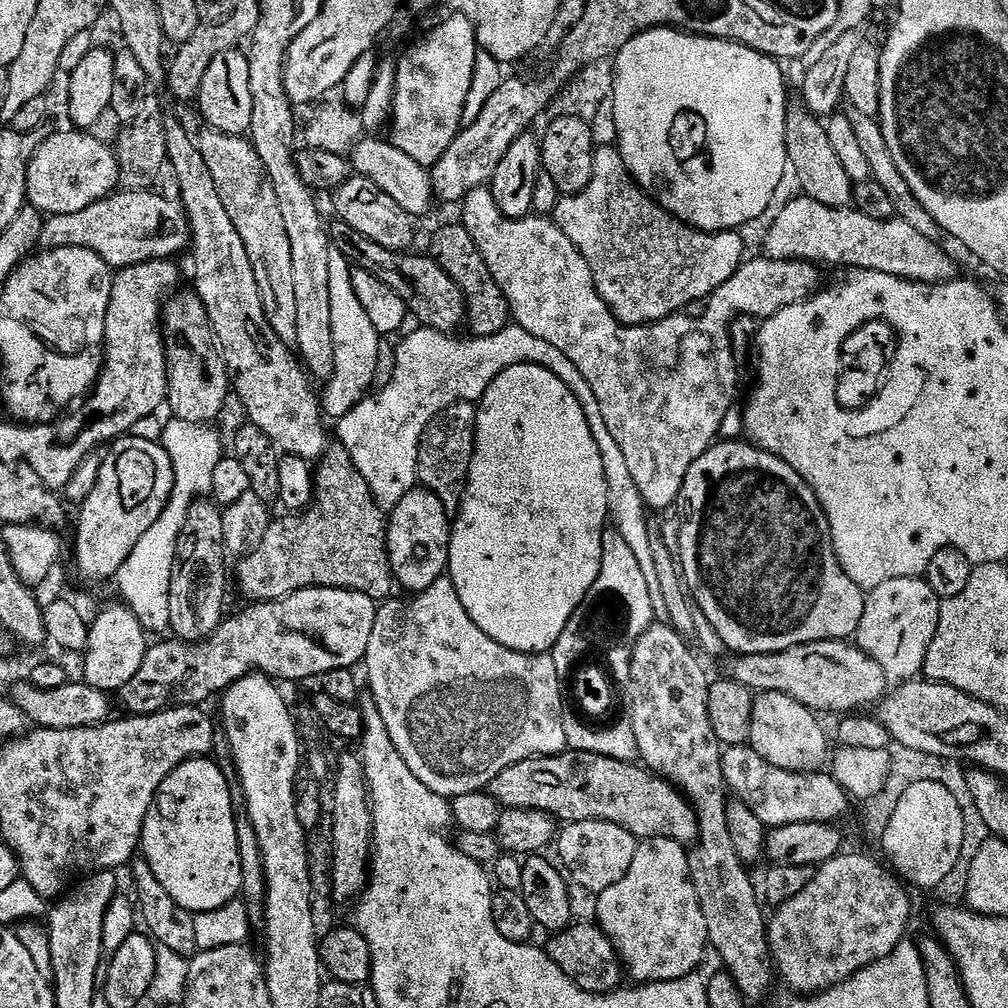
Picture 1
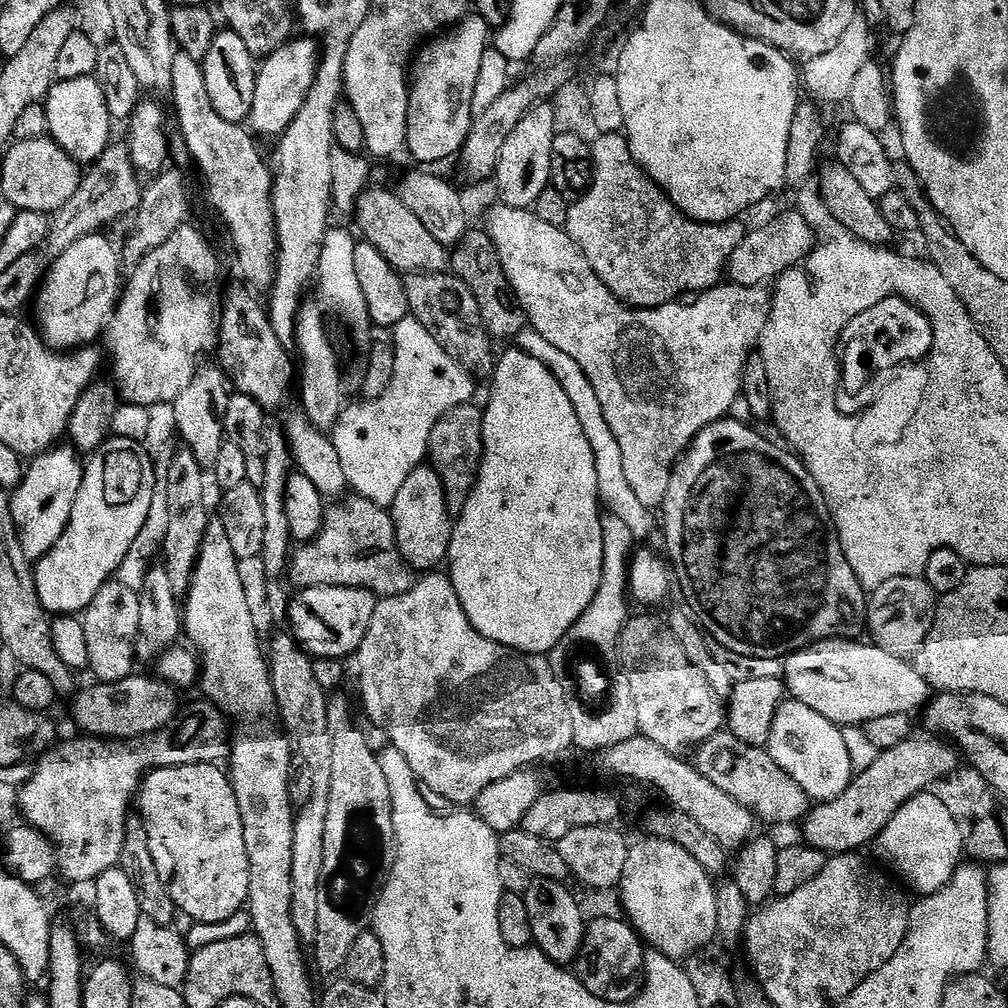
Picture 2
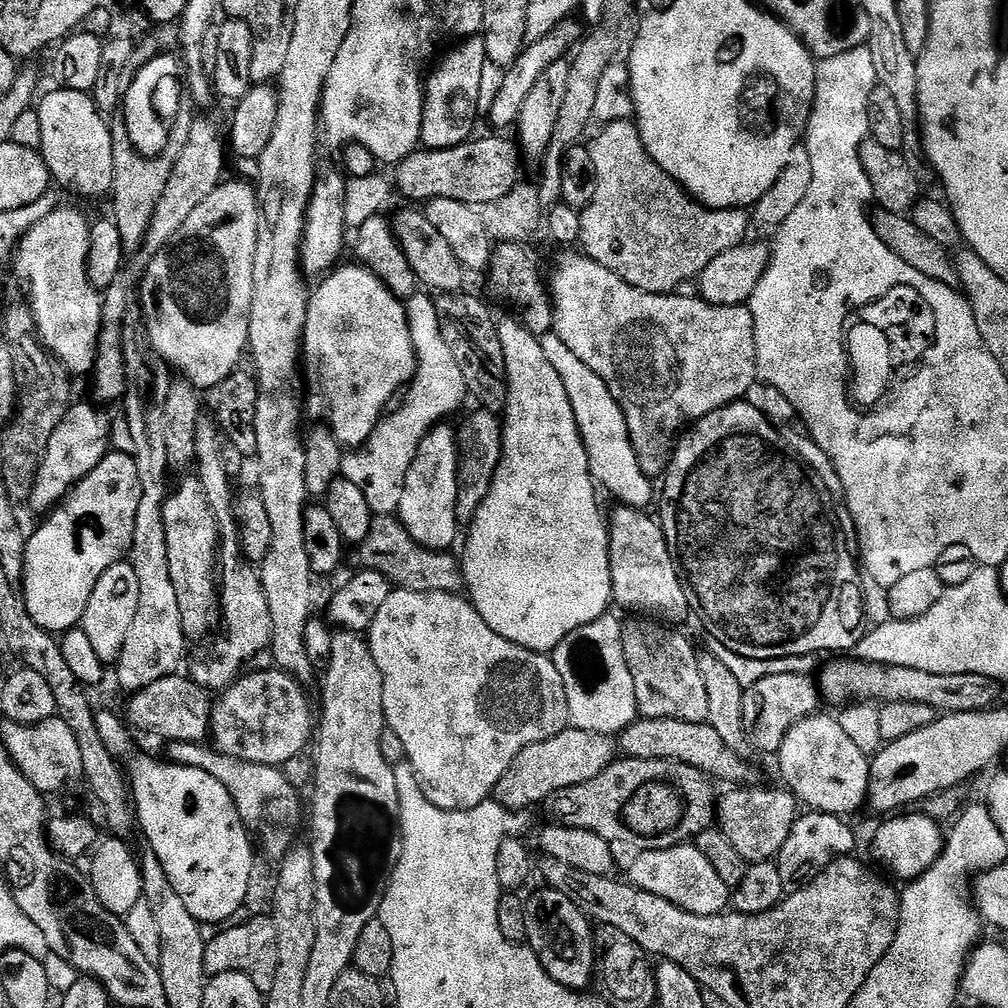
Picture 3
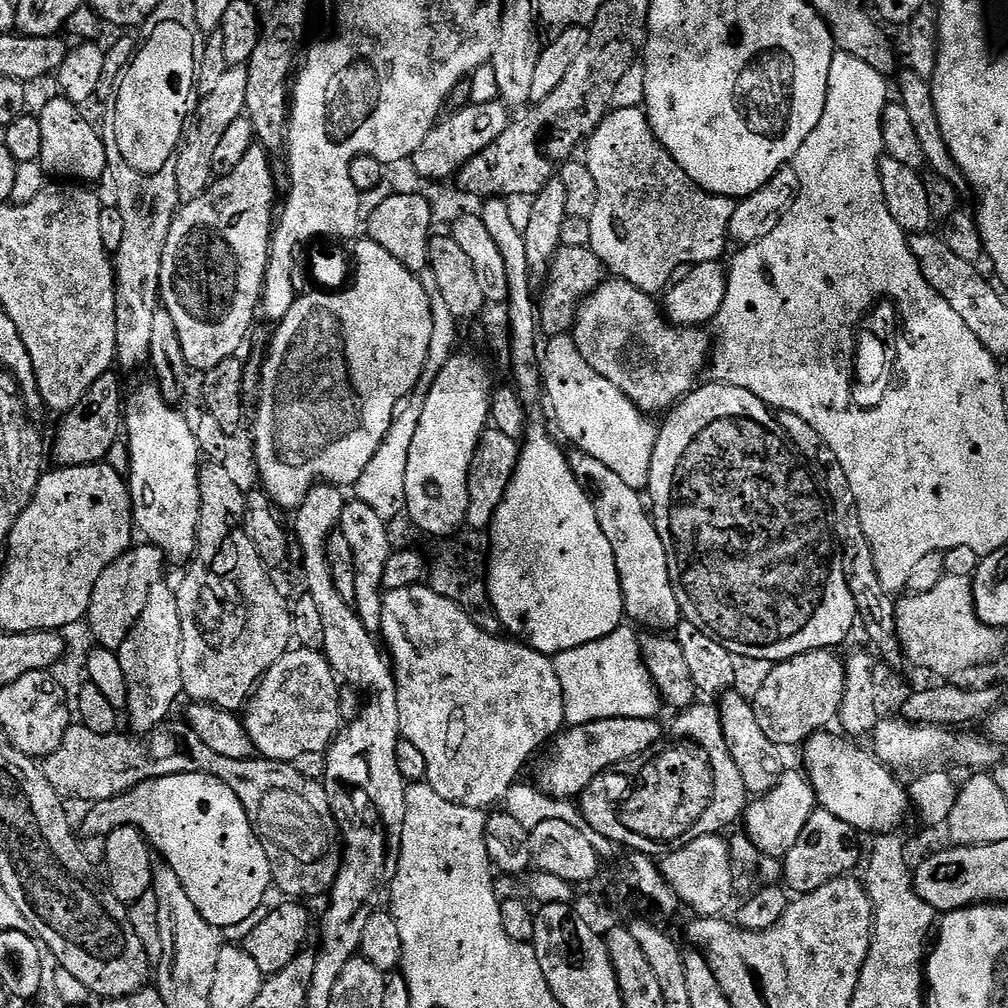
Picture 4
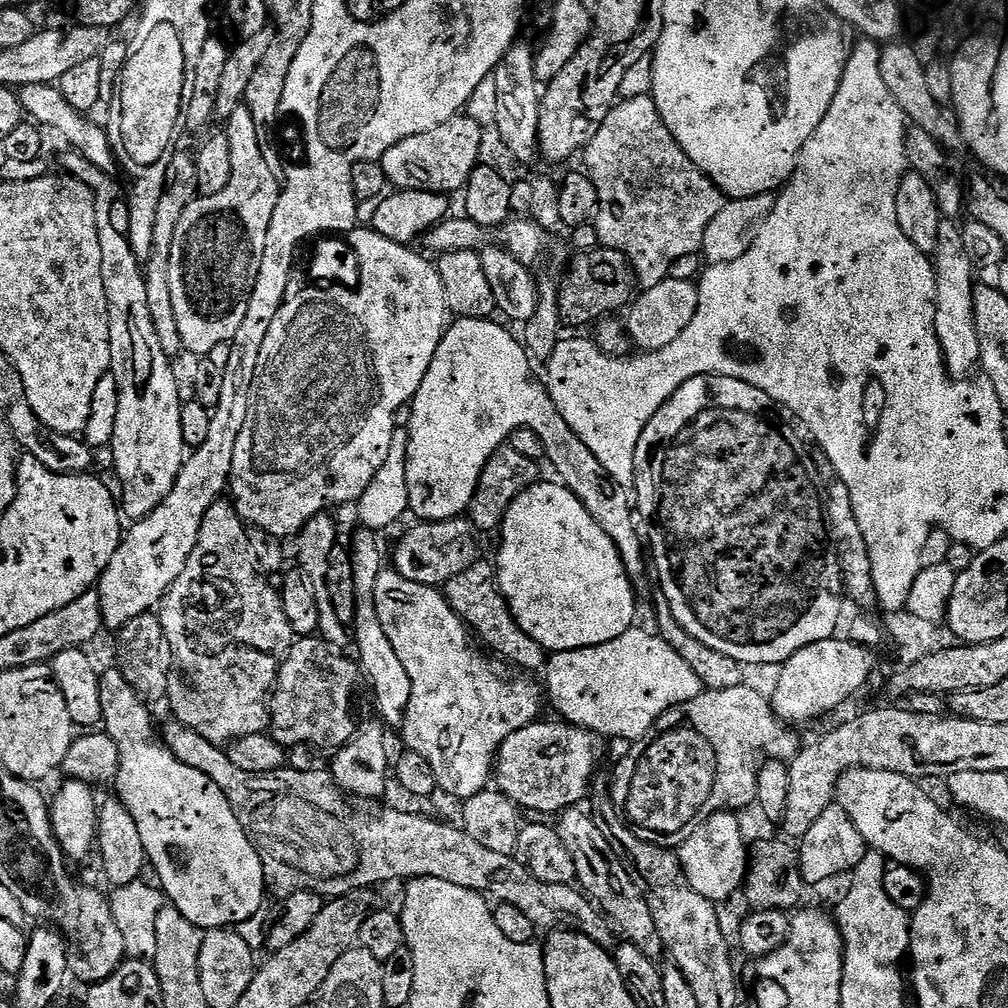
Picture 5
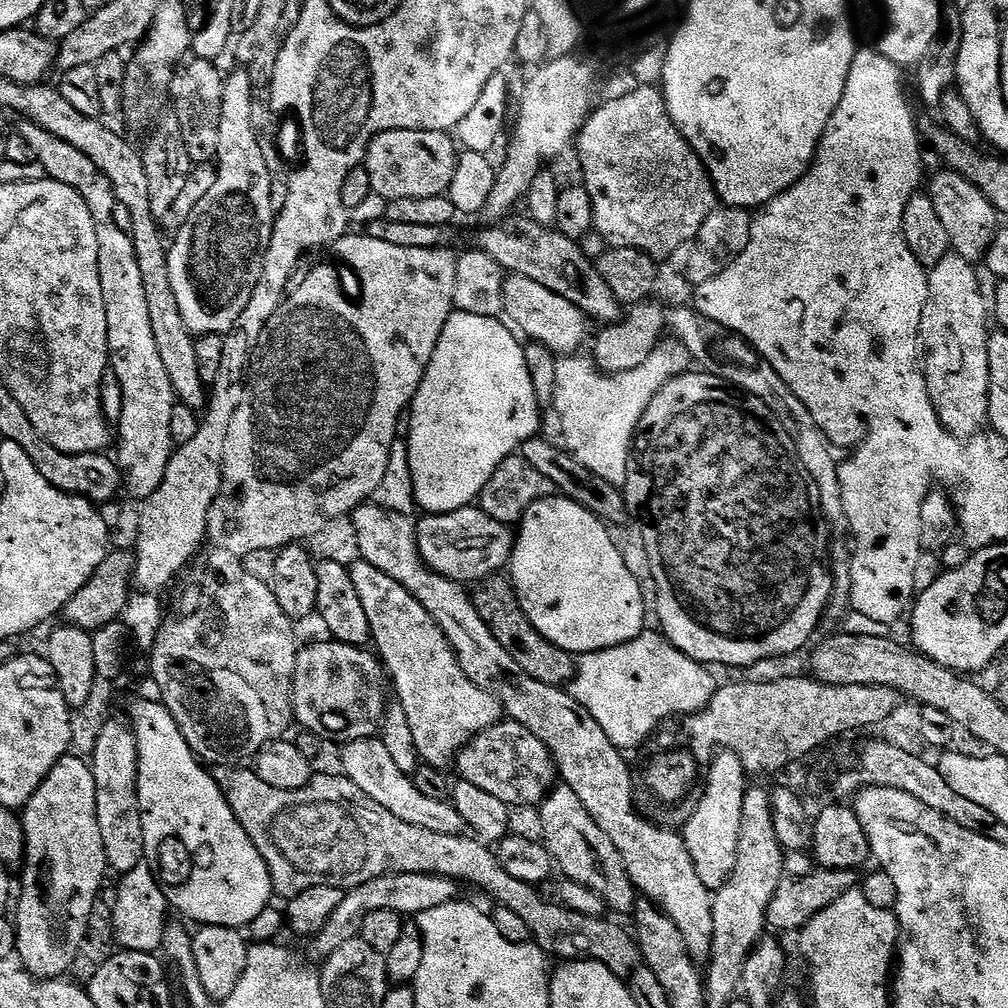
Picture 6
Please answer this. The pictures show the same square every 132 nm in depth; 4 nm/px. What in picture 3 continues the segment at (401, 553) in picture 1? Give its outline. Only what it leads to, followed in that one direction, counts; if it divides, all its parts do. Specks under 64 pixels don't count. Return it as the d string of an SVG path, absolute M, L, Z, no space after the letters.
M441 422L422 438L414 454L414 462L410 462L410 470L406 470L406 482L402 486L398 518L402 526L406 526L410 538L431 552L449 551L456 540L456 531L462 528L456 521L460 456L456 452L456 428L450 425Z

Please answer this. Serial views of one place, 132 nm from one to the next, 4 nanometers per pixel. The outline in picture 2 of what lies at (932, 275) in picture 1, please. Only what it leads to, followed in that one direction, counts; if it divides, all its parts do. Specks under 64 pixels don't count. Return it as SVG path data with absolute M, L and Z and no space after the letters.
M784 212L781 216L774 217L769 224L764 224L753 232L751 229L745 235L738 250L734 250L734 254L728 260L727 279L733 284L751 288L767 285L796 264L804 263L817 243L816 232L808 225L806 217L799 216L796 212Z

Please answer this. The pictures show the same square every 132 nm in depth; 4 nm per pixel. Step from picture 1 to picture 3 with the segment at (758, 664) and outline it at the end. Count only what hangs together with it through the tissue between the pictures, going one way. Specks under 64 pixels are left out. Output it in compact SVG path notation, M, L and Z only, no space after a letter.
M836 658L819 671L818 687L825 703L844 706L858 702L919 702L930 705L937 713L980 712L993 707L999 700L1001 683L978 674L931 674L910 667L885 667L868 664L855 658Z

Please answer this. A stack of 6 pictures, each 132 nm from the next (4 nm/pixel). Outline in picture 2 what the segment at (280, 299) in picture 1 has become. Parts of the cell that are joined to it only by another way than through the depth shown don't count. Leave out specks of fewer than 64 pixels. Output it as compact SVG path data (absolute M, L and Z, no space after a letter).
M177 51L172 66L172 104L176 107L176 120L180 123L179 139L186 142L188 152L192 155L192 164L200 167L204 175L204 184L208 187L208 200L216 207L218 215L224 219L228 232L232 235L232 244L236 247L236 264L240 272L249 280L247 283L253 289L271 289L276 281L276 219L272 209L273 169L264 161L260 148L255 144L253 133L247 127L228 122L214 110L210 102L210 93L206 90L206 78L201 61L188 57L184 51Z

